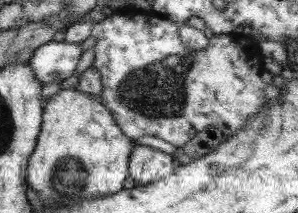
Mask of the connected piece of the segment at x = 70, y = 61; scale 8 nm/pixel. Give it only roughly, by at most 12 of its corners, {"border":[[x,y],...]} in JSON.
{"border":[[52,42],[29,62],[44,85],[72,78],[82,62],[79,44]]}

